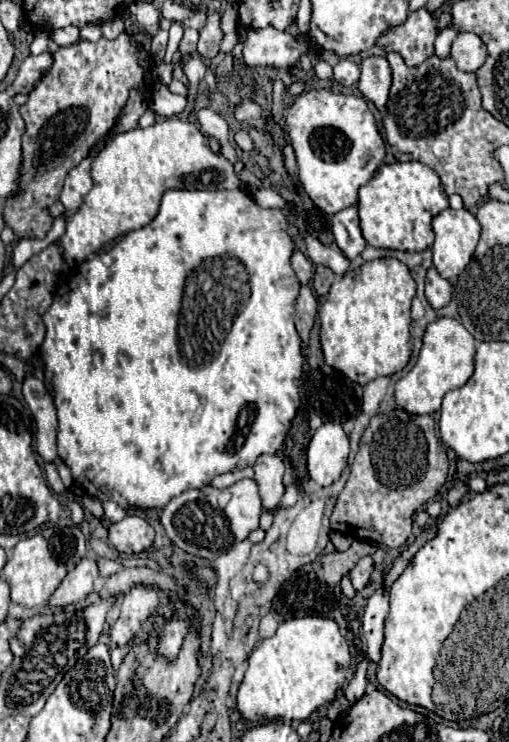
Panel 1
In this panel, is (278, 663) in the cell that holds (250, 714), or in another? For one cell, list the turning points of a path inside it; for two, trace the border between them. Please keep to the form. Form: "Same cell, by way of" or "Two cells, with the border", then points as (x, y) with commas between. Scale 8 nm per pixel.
Same cell, by way of (258, 697)

